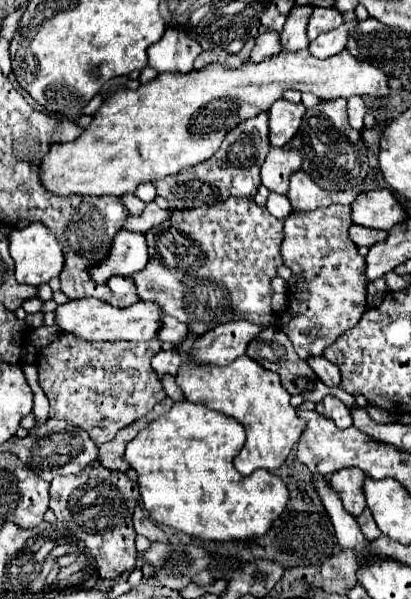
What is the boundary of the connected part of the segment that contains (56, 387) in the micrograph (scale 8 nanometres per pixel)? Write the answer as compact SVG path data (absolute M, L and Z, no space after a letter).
M63 334L57 340L57 356L49 356L47 372L41 372L41 386L51 402L49 418L67 420L77 428L89 432L97 446L109 442L121 428L129 426L131 422L143 418L151 412L151 408L165 398L165 390L151 368L151 358L161 350L161 342L157 338L149 342L129 342L129 340L115 340L115 342L85 342L75 334Z

